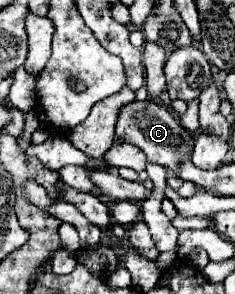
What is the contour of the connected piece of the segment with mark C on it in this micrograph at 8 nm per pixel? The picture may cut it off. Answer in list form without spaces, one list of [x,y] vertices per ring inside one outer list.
[[[134,100],[130,104],[124,104],[118,122],[116,122],[116,136],[114,142],[130,142],[138,146],[148,160],[162,164],[170,172],[178,172],[178,160],[192,154],[194,148],[194,136],[186,132],[180,122],[158,102],[154,100]]]

